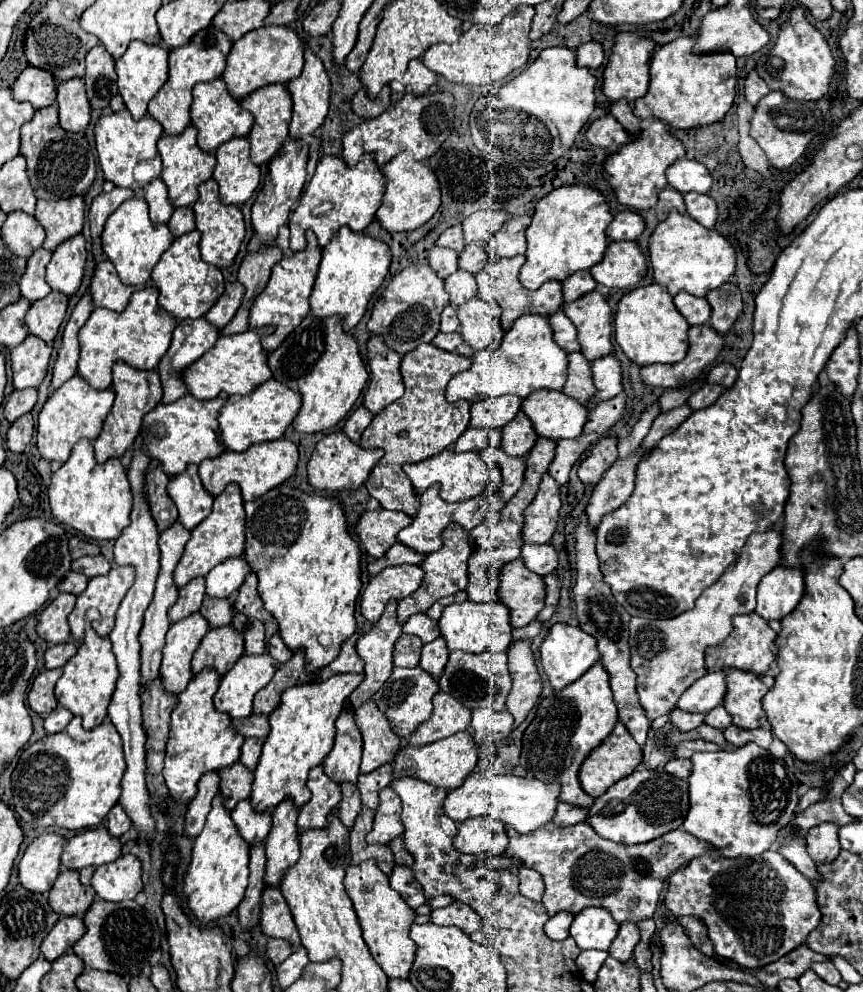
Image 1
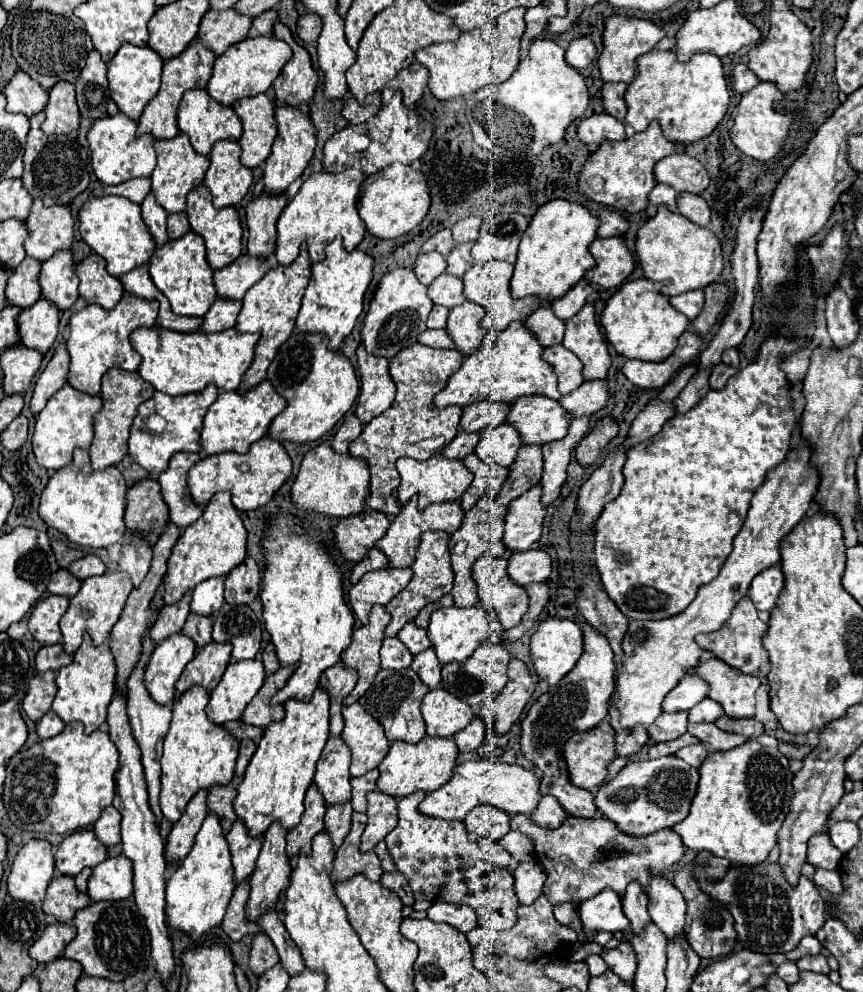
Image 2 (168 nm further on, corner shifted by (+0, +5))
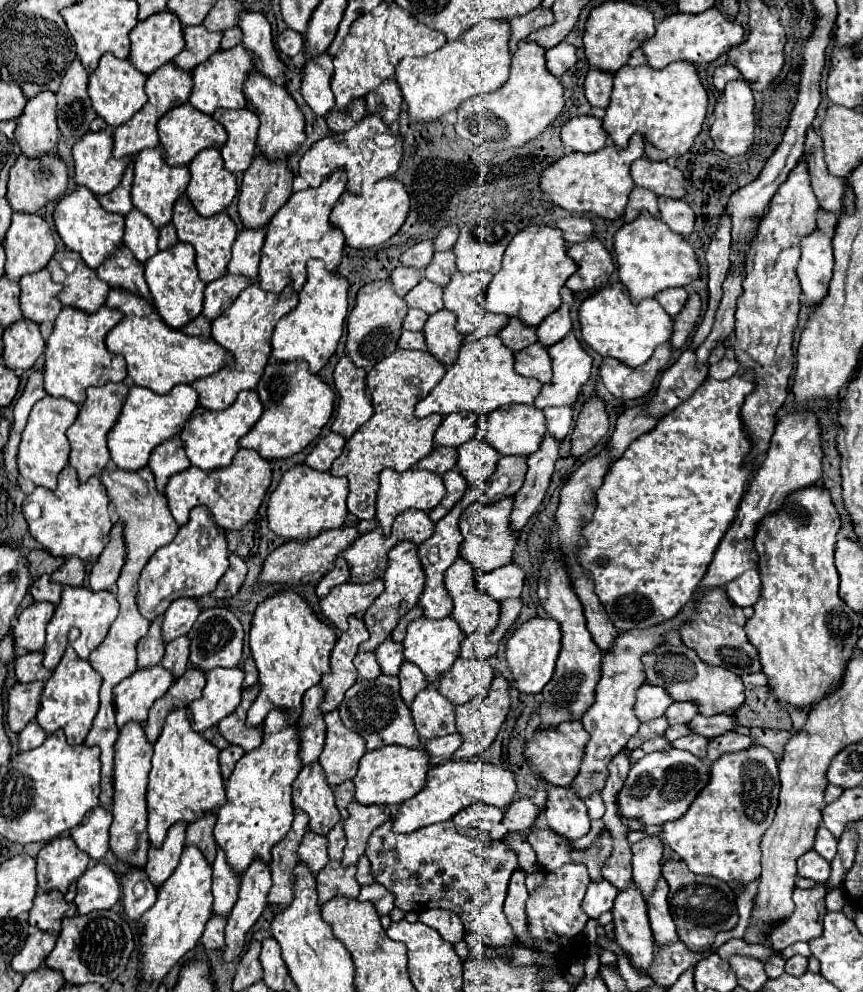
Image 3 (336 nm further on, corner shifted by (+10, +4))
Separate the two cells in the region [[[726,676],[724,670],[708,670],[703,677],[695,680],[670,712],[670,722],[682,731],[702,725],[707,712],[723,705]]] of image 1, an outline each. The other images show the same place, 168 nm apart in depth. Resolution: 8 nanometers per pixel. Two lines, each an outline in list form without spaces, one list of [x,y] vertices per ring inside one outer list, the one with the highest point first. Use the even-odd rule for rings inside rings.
[[[708,670],[683,692],[676,708],[689,713],[707,714],[722,706],[726,695],[726,676],[724,670]]]
[[[674,708],[674,710],[670,712],[670,722],[673,722],[673,724],[677,726],[677,728],[682,729],[682,731],[699,727],[699,725],[703,724],[705,718],[706,714],[689,713],[679,708]]]

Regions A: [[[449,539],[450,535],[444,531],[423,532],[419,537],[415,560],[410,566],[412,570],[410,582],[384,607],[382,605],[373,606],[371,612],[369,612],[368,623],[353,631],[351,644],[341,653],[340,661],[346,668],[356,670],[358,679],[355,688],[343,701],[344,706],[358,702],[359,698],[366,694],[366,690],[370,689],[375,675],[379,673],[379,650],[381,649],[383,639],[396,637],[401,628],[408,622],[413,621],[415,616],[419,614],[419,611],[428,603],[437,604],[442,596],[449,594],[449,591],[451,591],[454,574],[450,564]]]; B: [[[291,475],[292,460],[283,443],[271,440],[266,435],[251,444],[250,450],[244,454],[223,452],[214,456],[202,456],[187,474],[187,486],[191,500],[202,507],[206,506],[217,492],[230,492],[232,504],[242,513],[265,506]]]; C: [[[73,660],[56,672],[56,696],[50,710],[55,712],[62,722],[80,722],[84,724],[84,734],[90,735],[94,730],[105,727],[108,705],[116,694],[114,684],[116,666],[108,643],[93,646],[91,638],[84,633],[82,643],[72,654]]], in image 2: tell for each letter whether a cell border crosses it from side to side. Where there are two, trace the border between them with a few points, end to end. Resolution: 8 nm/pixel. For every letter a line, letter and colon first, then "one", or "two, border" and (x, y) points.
A: two, border (384, 606), (384, 610), (390, 618), (383, 631), (384, 637)
B: one
C: one

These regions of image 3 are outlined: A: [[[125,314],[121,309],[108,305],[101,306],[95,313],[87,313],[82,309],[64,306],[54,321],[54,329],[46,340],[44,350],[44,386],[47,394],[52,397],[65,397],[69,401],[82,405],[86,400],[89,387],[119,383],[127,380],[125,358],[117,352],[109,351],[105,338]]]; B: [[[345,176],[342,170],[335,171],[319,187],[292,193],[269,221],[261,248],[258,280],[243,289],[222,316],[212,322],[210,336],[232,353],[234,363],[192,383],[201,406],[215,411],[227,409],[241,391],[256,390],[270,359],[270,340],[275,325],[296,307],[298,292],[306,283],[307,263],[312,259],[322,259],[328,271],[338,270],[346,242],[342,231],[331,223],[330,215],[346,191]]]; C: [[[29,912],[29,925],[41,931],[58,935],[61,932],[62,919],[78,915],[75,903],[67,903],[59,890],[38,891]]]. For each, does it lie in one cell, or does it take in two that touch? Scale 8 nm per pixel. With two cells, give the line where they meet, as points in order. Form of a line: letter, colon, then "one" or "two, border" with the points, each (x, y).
A: one
B: two, border (258, 280), (258, 284), (264, 290), (278, 292), (289, 283), (297, 292)
C: one

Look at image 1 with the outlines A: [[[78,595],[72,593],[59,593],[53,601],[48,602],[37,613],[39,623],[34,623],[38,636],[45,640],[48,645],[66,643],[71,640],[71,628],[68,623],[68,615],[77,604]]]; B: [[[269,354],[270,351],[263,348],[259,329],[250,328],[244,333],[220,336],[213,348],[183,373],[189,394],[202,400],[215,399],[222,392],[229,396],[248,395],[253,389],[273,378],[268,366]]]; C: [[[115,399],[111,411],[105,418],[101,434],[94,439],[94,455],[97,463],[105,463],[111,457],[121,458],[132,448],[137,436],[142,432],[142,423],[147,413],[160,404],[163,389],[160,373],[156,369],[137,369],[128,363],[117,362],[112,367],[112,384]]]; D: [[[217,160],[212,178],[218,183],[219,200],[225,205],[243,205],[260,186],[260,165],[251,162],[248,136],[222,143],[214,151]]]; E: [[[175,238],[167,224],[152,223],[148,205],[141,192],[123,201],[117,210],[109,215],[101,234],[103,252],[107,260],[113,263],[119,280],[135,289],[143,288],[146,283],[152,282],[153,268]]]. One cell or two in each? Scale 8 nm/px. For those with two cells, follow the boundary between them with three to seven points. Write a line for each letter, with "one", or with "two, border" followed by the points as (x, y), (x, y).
A: one
B: one
C: one
D: one
E: one

